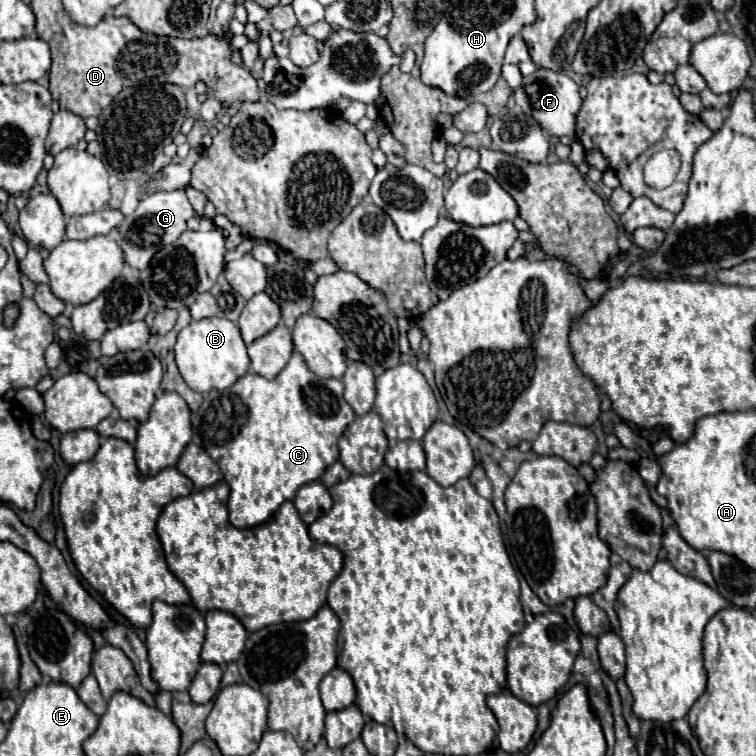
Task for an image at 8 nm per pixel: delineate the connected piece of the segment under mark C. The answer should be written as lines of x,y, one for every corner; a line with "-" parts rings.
293,351
291,359
275,379
247,373
233,387
207,393
199,411
191,415
191,427
193,443
203,447
219,463
219,469
231,487
227,503
229,521
239,529
249,529
269,521
283,501
295,497
301,485
317,481
323,471
339,459
337,439
353,419
355,411
343,399
341,379
317,377
305,365
303,355

